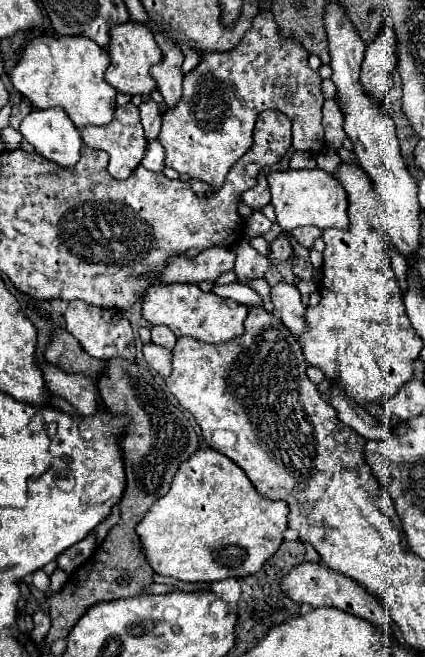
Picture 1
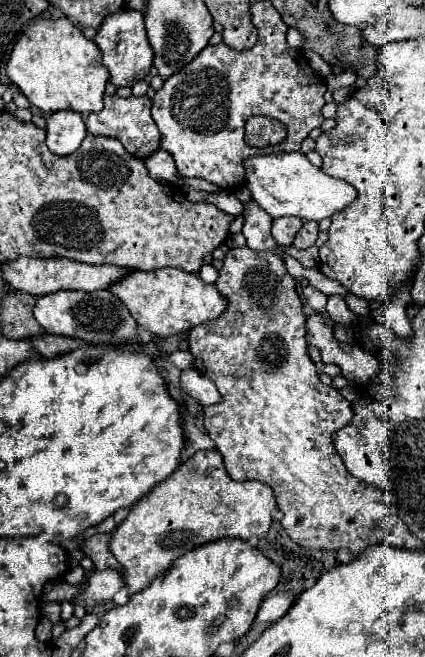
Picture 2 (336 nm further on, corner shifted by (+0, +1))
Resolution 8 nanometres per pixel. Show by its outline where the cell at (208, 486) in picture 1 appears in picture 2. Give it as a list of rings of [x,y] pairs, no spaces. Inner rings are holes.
[[[216,449],[198,451],[132,505],[128,517],[112,533],[110,551],[122,565],[120,575],[128,593],[134,595],[150,585],[156,573],[170,569],[174,559],[198,545],[222,537],[262,539],[270,529],[274,509],[276,499],[268,485],[260,481],[234,481],[226,473],[222,455]]]

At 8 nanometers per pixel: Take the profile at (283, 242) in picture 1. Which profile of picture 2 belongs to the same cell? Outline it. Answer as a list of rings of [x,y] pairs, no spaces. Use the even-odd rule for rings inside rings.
[[[280,217],[280,219],[274,219],[272,223],[272,235],[276,239],[278,245],[292,245],[298,229],[302,227],[302,221],[296,219],[296,217]]]

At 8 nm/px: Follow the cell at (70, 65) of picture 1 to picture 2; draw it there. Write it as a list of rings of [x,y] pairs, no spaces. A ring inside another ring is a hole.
[[[66,17],[60,19],[34,19],[12,47],[6,73],[14,85],[44,113],[62,109],[76,113],[98,113],[108,83],[108,69],[102,65],[100,49],[94,41],[86,39],[82,31]]]

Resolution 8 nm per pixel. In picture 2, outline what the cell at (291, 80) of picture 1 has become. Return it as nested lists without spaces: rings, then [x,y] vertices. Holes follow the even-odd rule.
[[[260,1],[250,5],[250,21],[258,31],[258,41],[254,47],[236,51],[224,43],[208,45],[202,49],[194,61],[190,61],[180,73],[168,77],[164,85],[156,91],[152,99],[152,119],[156,121],[162,139],[160,147],[174,155],[180,177],[200,177],[210,183],[220,185],[226,191],[238,189],[244,183],[244,159],[256,153],[274,153],[276,147],[246,147],[244,125],[252,115],[266,115],[286,125],[286,139],[278,145],[278,151],[298,151],[302,141],[310,135],[312,129],[324,123],[320,109],[324,107],[324,81],[310,69],[302,49],[292,49],[286,43],[288,25],[282,21],[280,13],[270,1]]]

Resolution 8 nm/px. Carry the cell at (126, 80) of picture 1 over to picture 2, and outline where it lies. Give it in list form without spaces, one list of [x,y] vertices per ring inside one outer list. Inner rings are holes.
[[[122,9],[118,13],[112,13],[104,19],[102,27],[98,29],[98,35],[94,37],[94,43],[98,45],[102,53],[102,63],[110,71],[110,83],[116,87],[132,87],[136,81],[144,79],[150,73],[152,67],[152,47],[146,37],[144,29],[144,15],[142,11],[134,9]]]

